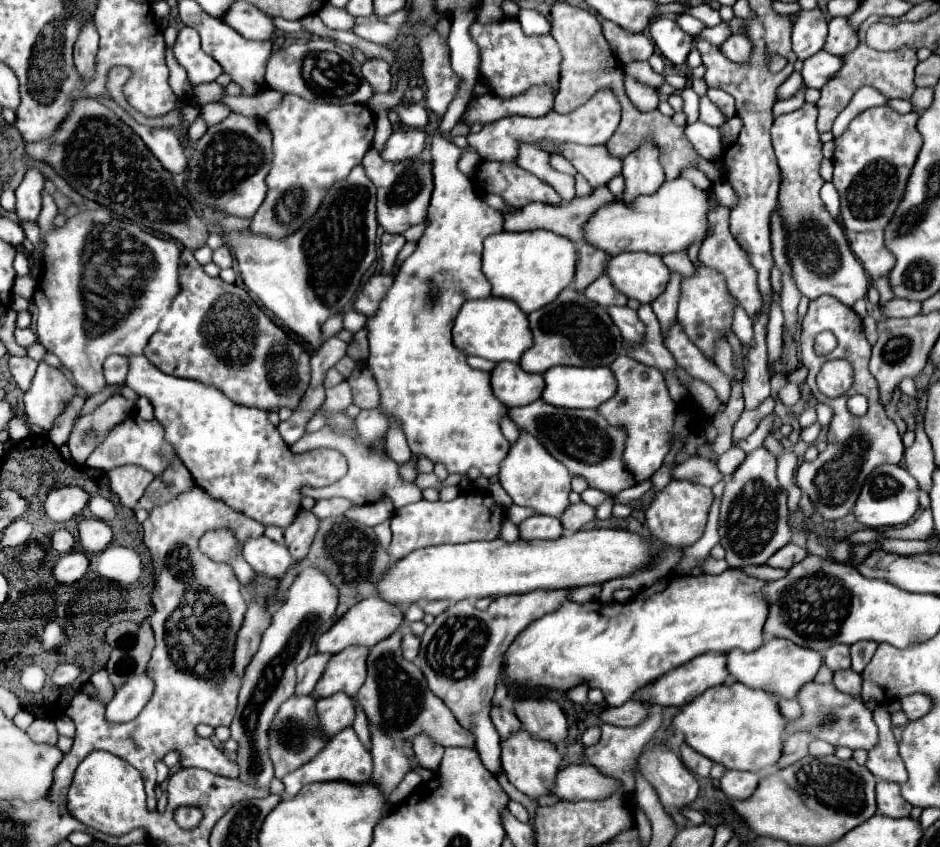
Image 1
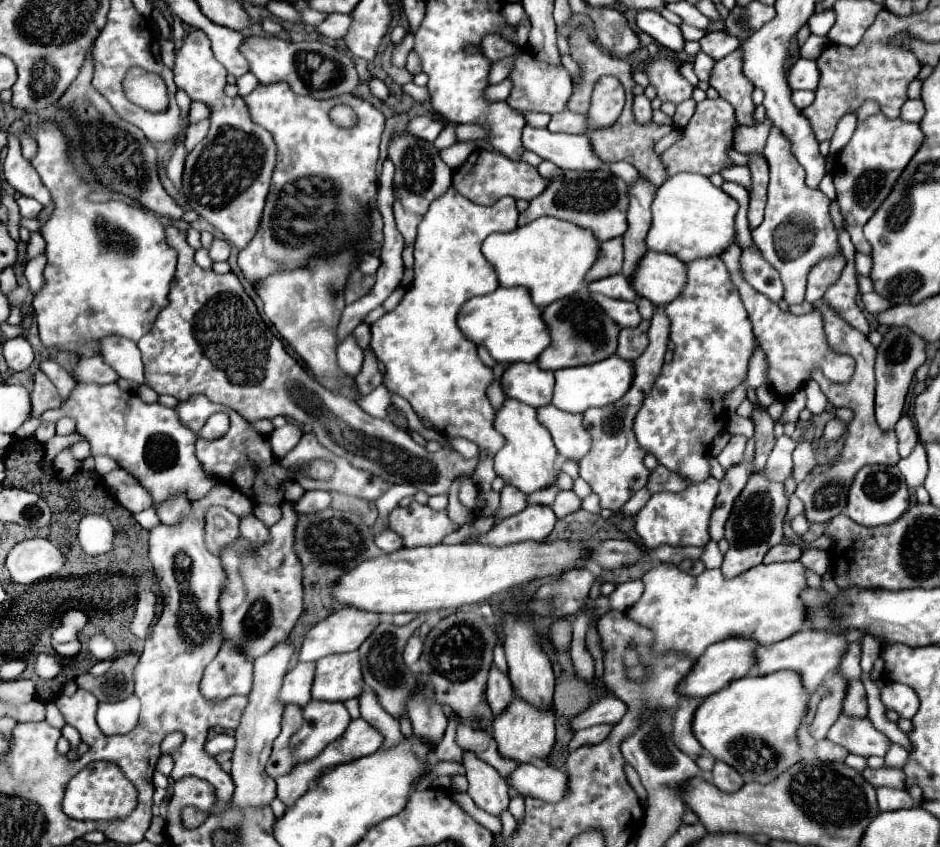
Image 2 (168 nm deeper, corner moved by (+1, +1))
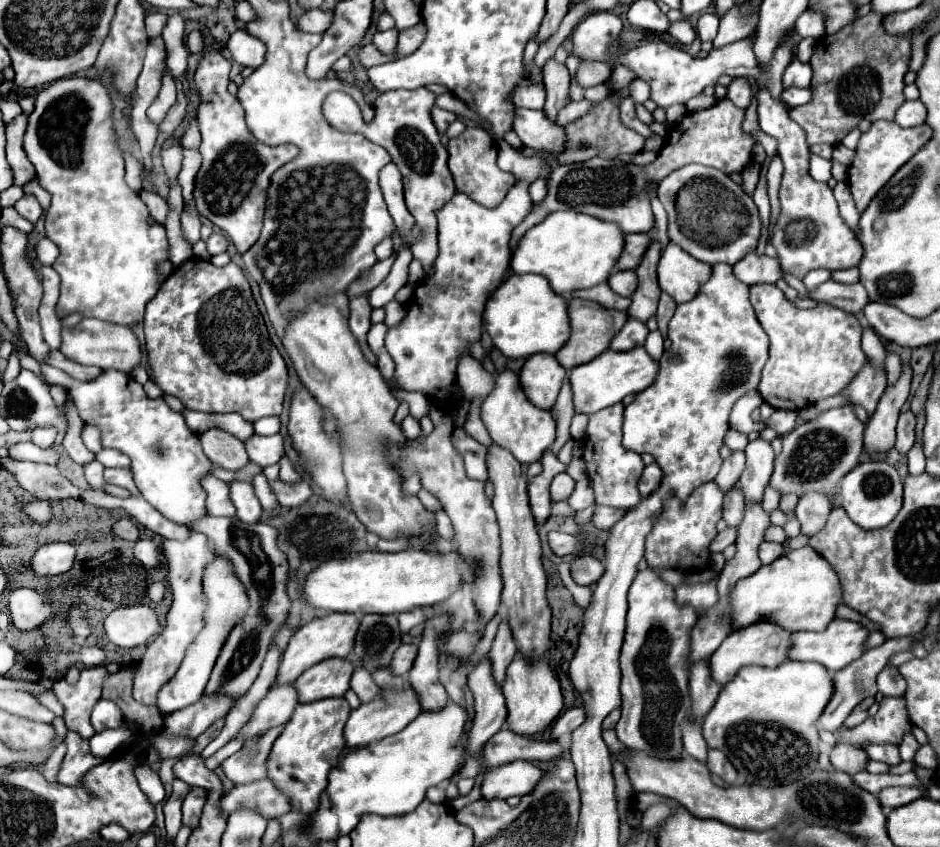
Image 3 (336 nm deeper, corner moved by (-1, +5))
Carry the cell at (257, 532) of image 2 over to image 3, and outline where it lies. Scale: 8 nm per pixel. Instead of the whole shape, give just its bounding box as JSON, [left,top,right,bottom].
[229,483,261,523]

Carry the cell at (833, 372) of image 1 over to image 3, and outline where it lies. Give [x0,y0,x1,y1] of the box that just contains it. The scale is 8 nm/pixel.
[749,287,863,411]

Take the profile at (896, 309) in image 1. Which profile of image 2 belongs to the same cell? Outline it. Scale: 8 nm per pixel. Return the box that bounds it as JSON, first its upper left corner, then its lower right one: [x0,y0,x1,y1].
[861,293,893,313]

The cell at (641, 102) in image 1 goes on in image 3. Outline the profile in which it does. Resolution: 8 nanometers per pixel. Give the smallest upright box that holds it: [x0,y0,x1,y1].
[621,97,651,139]

